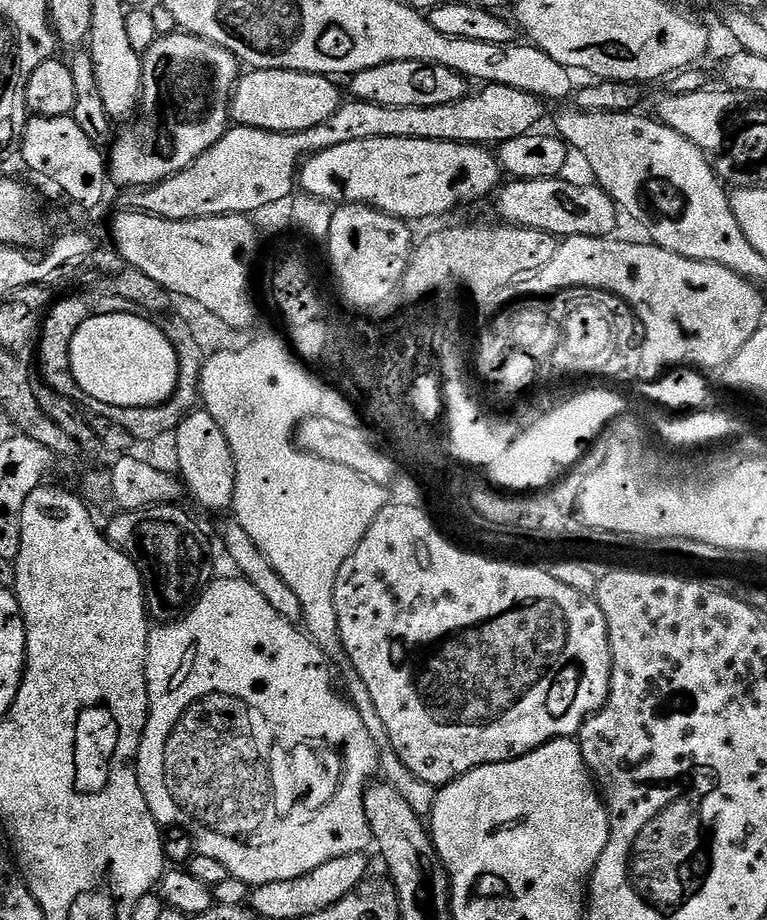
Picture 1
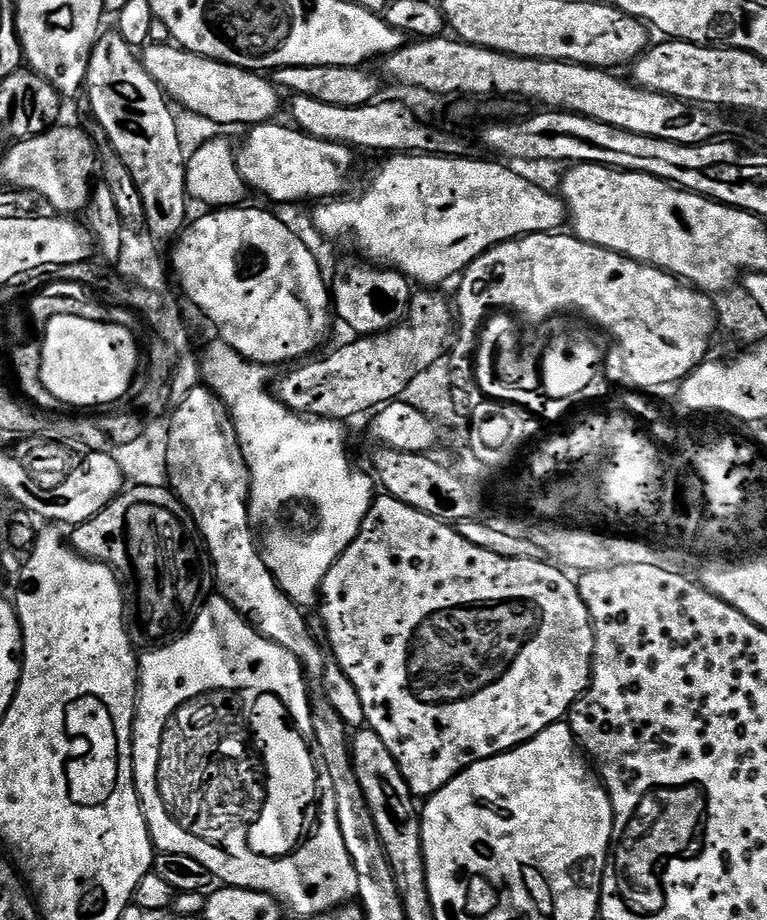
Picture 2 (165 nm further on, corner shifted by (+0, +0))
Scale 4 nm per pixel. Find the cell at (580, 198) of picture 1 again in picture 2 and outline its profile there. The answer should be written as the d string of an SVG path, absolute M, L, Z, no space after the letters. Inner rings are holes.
M392 154L380 164L380 169L372 176L372 181L364 188L364 193L360 197L349 195L347 198L332 198L327 202L320 202L315 205L312 212L312 224L324 236L329 236L332 240L353 240L356 248L361 252L365 261L376 266L387 266L389 269L396 269L408 278L408 280L420 283L420 286L440 286L448 279L459 277L468 265L473 264L483 252L489 248L495 248L497 244L504 244L508 240L519 240L522 236L538 234L539 232L556 232L563 229L566 224L566 209L563 199L555 191L547 192L544 188L539 188L532 180L527 180L524 176L519 176L515 172L515 167L504 162L492 160L476 160L477 158L450 158L449 156L418 156L415 154Z

